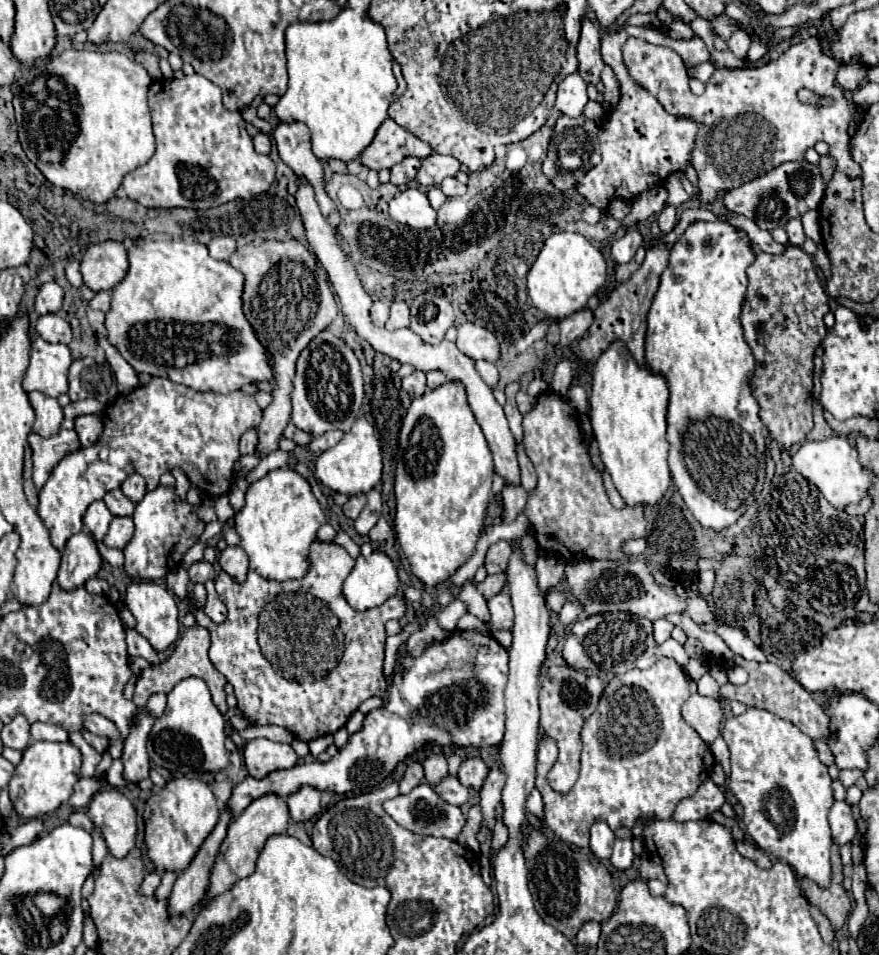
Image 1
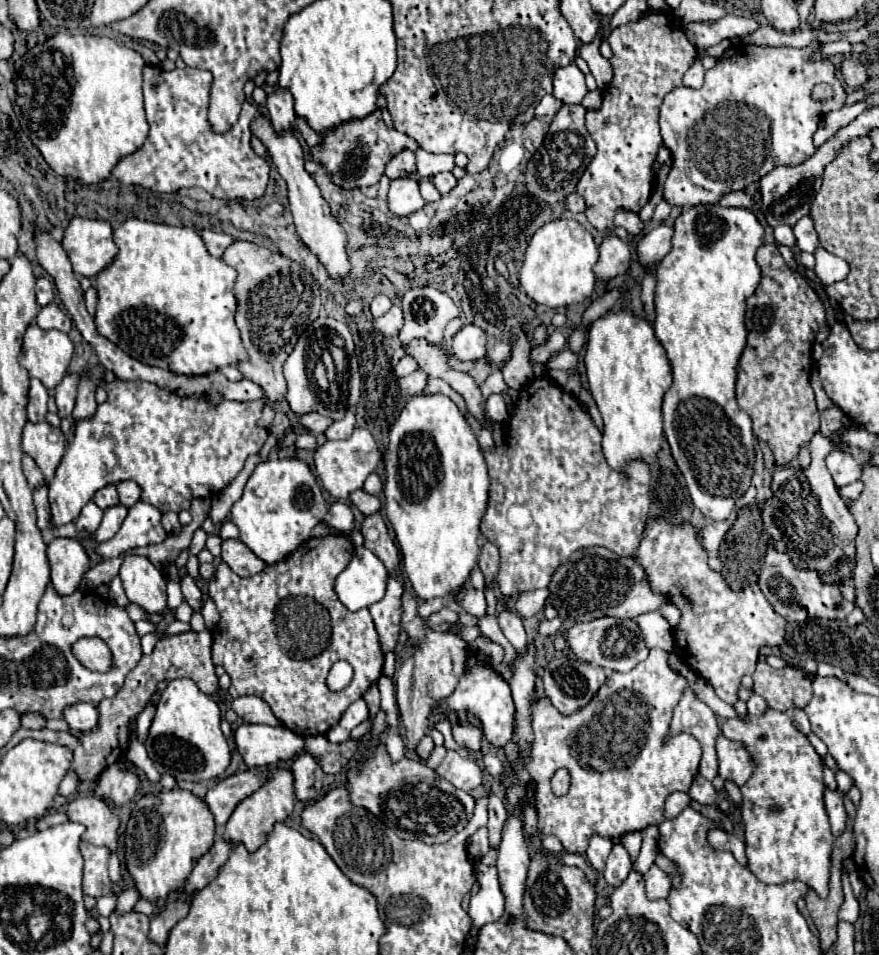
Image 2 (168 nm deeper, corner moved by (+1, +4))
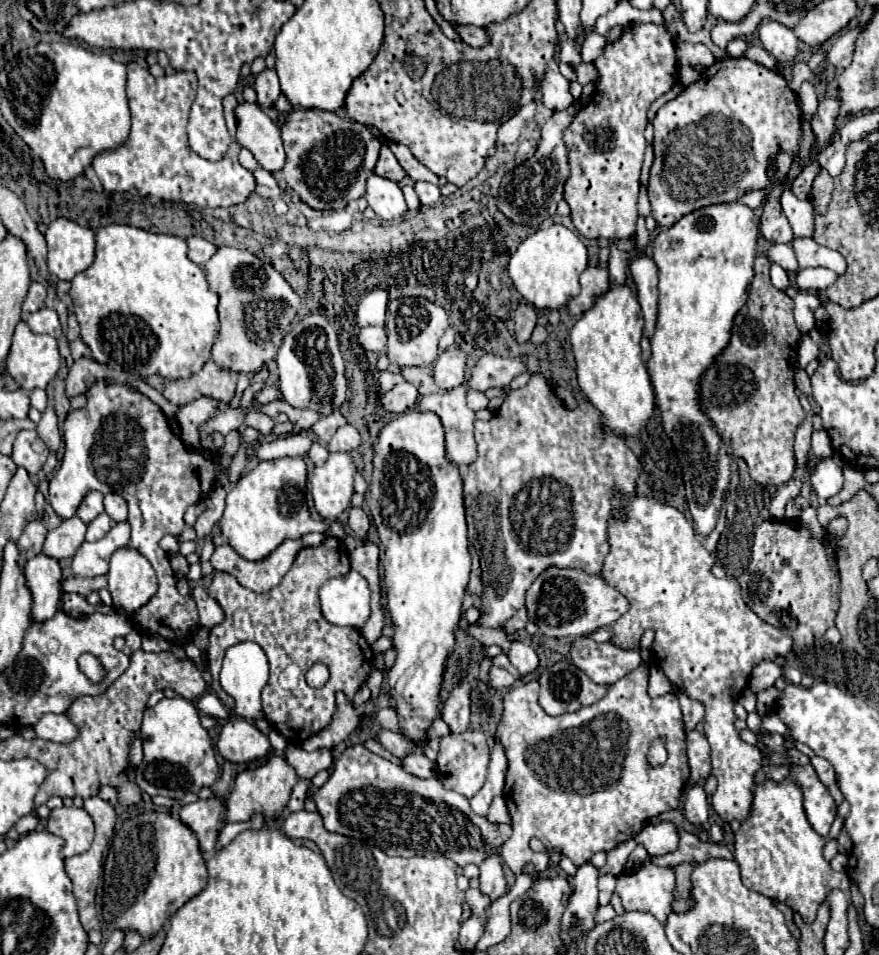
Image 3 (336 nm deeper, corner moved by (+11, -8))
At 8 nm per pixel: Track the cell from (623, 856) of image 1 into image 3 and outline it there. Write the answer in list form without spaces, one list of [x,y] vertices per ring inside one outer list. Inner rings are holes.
[[[602,874],[598,880],[598,890],[600,890],[600,906],[606,906],[612,898],[612,892],[616,888],[616,876],[614,874]]]

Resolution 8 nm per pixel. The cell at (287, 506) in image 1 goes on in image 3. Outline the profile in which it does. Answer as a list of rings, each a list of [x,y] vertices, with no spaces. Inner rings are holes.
[[[278,458],[260,462],[228,490],[226,510],[220,520],[222,534],[230,546],[246,560],[268,558],[284,540],[298,540],[310,532],[326,534],[326,522],[314,522],[306,506],[306,464],[302,458]]]

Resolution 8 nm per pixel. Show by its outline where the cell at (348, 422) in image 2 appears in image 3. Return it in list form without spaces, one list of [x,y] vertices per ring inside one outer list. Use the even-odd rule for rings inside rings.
[[[346,424],[328,442],[328,452],[350,452],[350,450],[358,448],[358,444],[360,444],[358,430],[354,426]]]

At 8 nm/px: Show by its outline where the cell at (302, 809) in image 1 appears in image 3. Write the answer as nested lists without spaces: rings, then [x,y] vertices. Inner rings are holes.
[[[286,746],[286,760],[296,770],[300,780],[312,780],[320,770],[330,768],[332,764],[332,750],[316,750],[306,752],[300,746]]]

